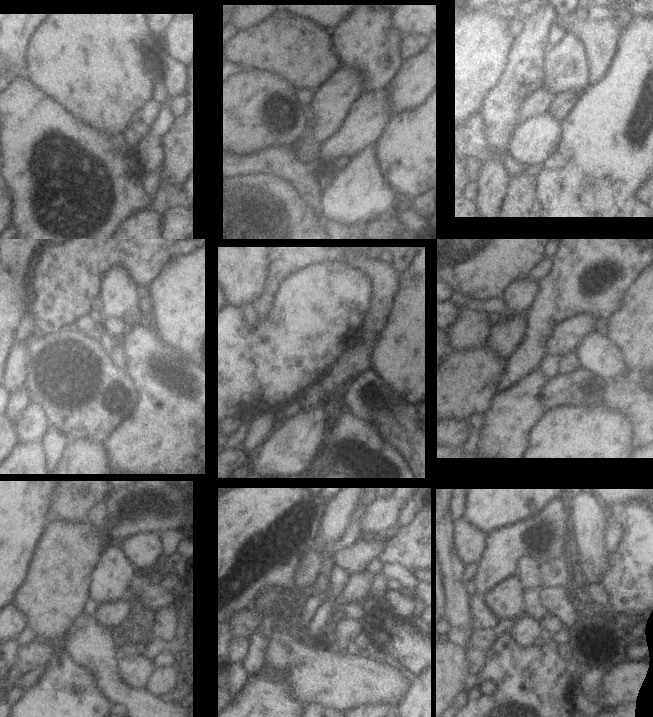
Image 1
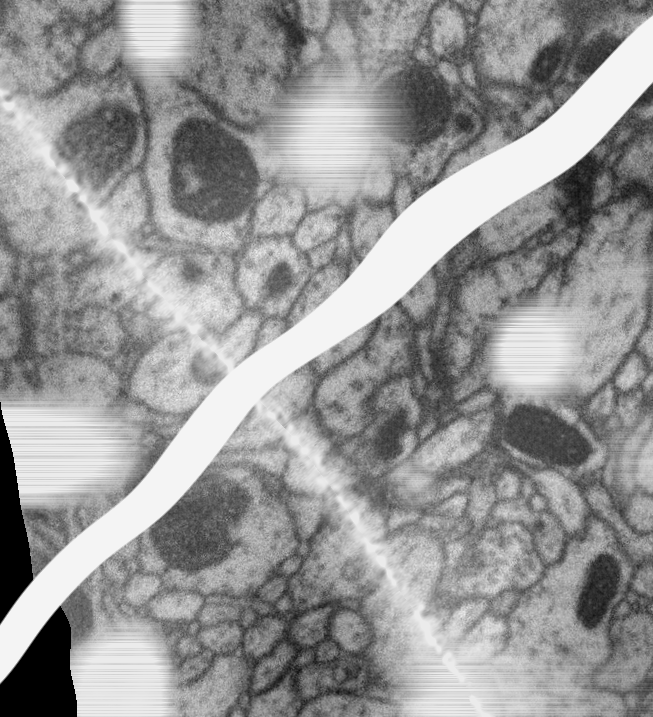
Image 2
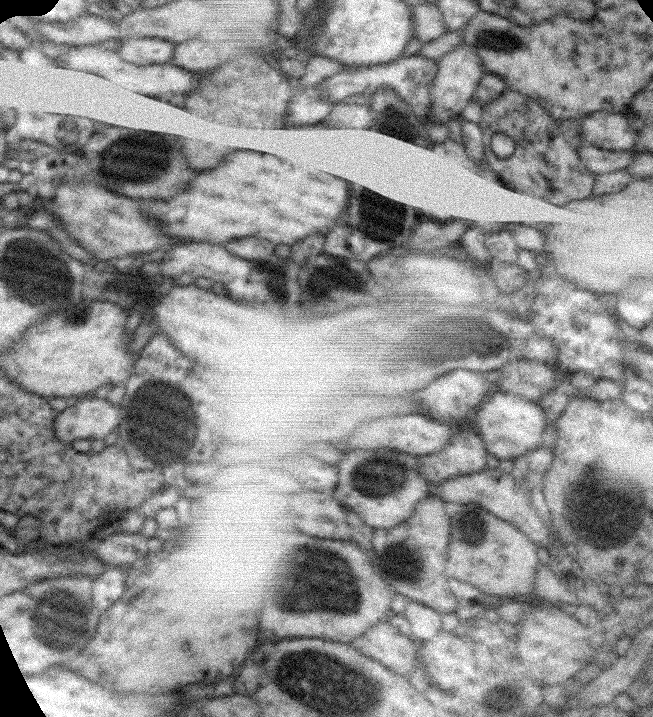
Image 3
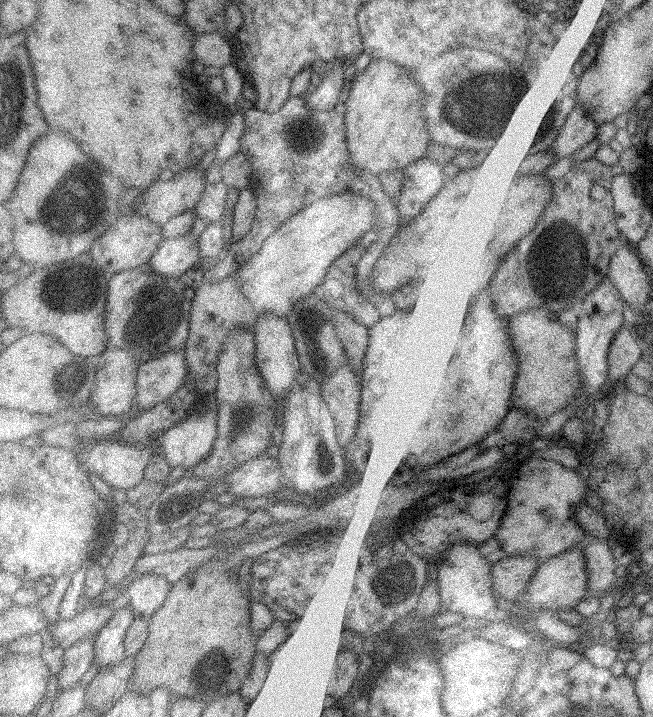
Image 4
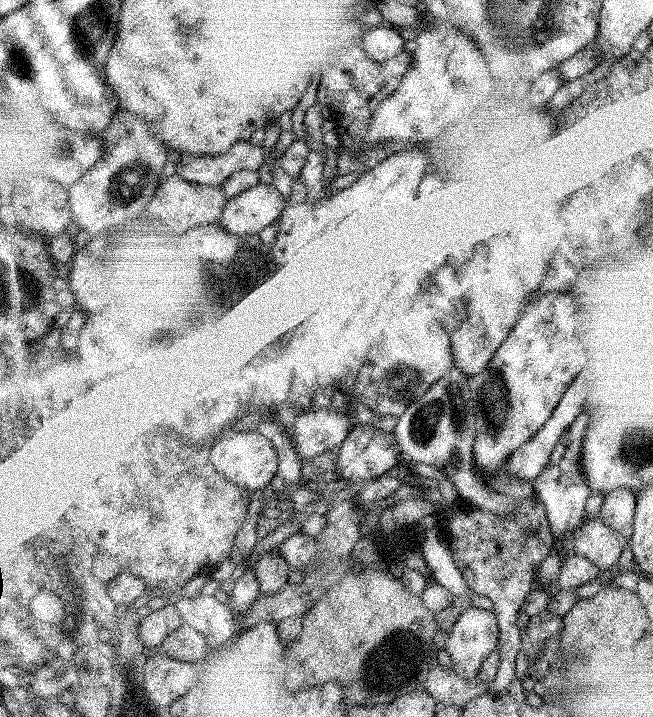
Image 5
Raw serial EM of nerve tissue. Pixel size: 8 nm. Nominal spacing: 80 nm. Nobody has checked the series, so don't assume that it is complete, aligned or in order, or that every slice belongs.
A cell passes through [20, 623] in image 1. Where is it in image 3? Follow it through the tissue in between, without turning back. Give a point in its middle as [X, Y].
[307, 104]

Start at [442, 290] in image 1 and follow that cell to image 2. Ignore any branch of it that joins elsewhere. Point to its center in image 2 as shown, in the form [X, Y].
[183, 607]

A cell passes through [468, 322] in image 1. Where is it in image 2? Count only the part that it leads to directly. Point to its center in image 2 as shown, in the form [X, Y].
[228, 637]

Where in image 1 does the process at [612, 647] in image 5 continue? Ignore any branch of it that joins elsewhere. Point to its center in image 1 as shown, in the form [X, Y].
[445, 668]

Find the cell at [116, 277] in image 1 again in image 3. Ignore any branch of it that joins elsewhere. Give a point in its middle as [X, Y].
[92, 417]

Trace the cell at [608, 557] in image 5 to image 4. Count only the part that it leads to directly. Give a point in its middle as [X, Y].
[465, 585]

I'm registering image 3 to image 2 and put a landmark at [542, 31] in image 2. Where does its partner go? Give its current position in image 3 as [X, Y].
[35, 334]

